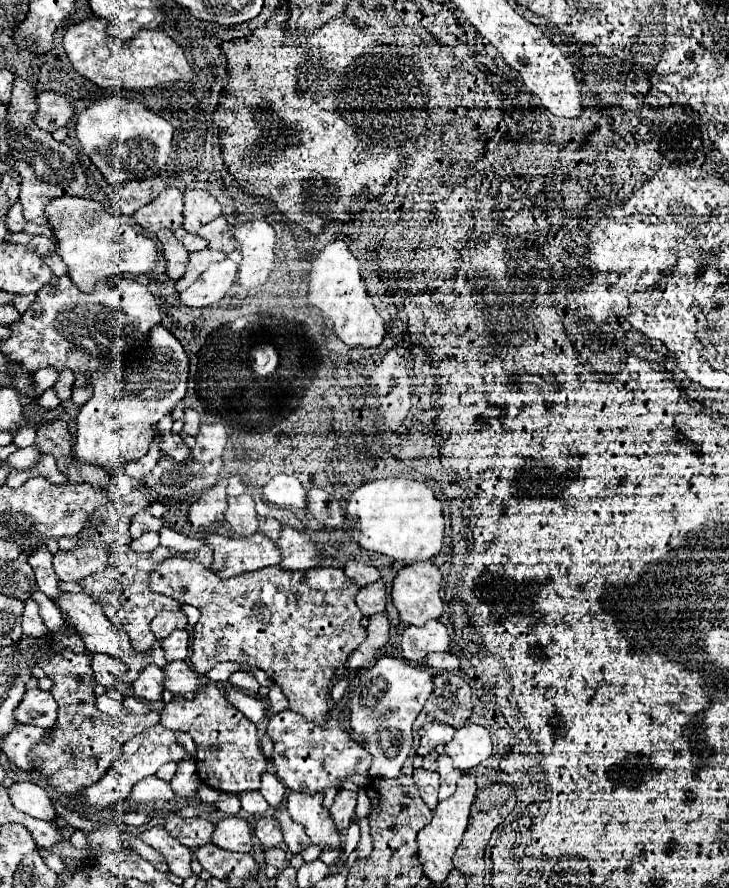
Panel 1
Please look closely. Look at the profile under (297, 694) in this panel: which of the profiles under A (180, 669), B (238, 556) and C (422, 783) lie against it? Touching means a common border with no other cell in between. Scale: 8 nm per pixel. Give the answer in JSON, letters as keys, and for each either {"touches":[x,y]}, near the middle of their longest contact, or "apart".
{"A":{"touches":[194,669]},"B":{"touches":[240,573]},"C":"apart"}

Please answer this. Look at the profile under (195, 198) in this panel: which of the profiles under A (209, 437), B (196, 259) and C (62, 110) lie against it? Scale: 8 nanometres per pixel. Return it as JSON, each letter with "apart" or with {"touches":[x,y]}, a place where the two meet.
{"A":"apart","B":"apart","C":"apart"}

